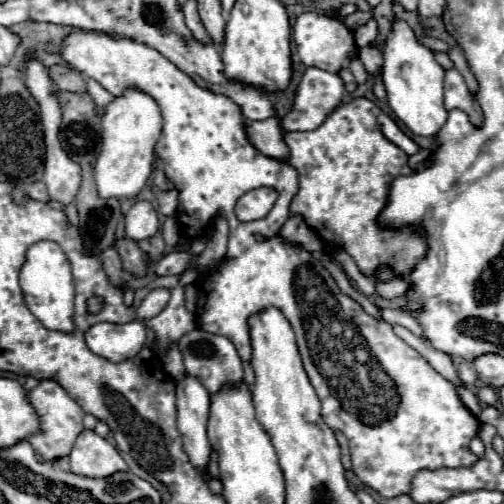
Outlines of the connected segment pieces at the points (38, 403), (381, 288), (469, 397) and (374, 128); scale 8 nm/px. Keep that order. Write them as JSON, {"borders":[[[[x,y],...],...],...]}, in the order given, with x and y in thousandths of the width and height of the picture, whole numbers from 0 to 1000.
{"borders":[[[[101,752],[81,756],[65,776],[58,776],[58,792],[62,792],[69,815],[77,815],[77,831],[85,831],[85,855],[77,863],[65,863],[58,871],[58,879],[69,887],[69,895],[89,915],[109,915],[109,911],[133,903],[141,895],[141,879],[149,879],[149,863],[157,863],[157,855],[165,855],[169,815],[157,808],[157,800],[149,792],[137,788],[137,780],[113,756],[101,756]]],[[[780,554],[772,562],[744,562],[748,565],[748,581],[760,593],[792,593],[808,581],[808,562],[796,554]]],[[[907,764],[907,784],[911,792],[923,800],[923,808],[938,819],[938,823],[950,823],[954,819],[954,804],[950,804],[950,792],[942,780],[927,780],[927,768],[923,764]]],[[[724,192],[681,204],[629,256],[569,264],[562,280],[573,292],[573,312],[558,315],[593,347],[593,379],[577,399],[577,427],[597,427],[645,486],[681,490],[704,514],[716,542],[736,554],[756,522],[772,522],[788,542],[812,542],[847,498],[831,458],[772,458],[748,446],[748,427],[768,403],[776,359],[788,347],[815,343],[808,308],[752,260],[752,224],[756,216]]]]}

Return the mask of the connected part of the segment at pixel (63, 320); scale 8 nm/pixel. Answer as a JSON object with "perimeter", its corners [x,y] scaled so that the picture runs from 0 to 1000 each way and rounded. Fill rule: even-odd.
{"perimeter":[[[77,478],[58,490],[54,498],[54,518],[42,534],[38,562],[50,581],[50,597],[58,605],[58,617],[101,657],[121,657],[121,661],[145,661],[149,641],[145,641],[145,554],[141,554],[141,526],[133,510],[125,506],[121,490],[101,478]]]}

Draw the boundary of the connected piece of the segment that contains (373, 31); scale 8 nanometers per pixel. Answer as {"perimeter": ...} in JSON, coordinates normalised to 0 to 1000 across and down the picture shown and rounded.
{"perimeter":[[[736,36],[724,50],[704,58],[704,85],[712,95],[740,83],[750,67],[750,50],[742,36]]]}

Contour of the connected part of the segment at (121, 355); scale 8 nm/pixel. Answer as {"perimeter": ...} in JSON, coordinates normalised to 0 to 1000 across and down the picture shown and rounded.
{"perimeter":[[[280,637],[188,641],[169,665],[177,692],[224,720],[268,708],[288,685],[288,673],[292,653]]]}

